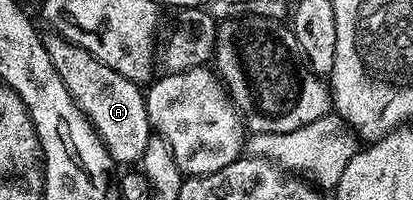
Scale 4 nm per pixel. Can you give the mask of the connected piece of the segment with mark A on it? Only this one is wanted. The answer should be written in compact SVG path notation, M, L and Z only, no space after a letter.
M49 35L44 38L44 43L55 71L59 71L59 79L63 79L74 103L81 109L81 114L92 123L93 130L105 144L105 150L114 162L118 166L125 165L121 167L132 166L129 165L132 161L140 162L147 151L151 136L142 86L119 75L119 71L107 67L107 63L99 63L95 55L91 55L83 47L72 45L67 39Z

